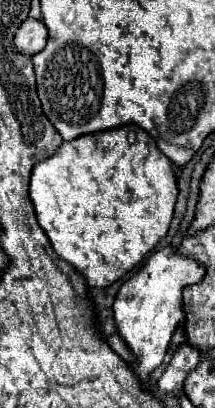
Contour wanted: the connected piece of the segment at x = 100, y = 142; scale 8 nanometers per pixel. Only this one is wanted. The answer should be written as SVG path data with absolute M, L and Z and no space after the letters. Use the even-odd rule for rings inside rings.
M131 123L63 141L51 157L33 167L29 191L39 225L53 243L55 253L71 263L91 287L111 285L153 251L169 231L179 193L173 163L157 149L145 129Z

